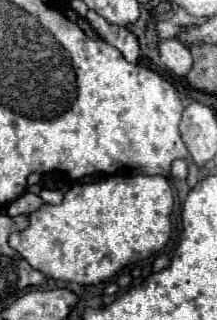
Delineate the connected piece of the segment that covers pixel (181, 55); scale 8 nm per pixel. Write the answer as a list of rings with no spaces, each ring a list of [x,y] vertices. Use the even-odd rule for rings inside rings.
[[[161,41],[159,43],[160,67],[177,77],[187,77],[187,73],[193,67],[193,59],[189,49],[183,49],[183,45],[175,45],[175,41]]]

